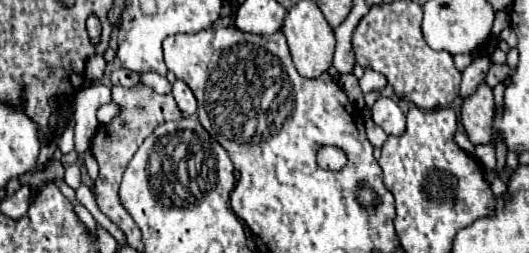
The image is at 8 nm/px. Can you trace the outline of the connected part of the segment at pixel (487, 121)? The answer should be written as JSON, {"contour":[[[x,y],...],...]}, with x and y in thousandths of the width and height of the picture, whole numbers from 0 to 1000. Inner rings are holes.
{"contour":[[[907,328],[900,368],[877,391],[873,447],[870,447],[873,494],[881,510],[885,549],[896,573],[922,573],[934,565],[934,375],[930,344],[919,328]]]}

